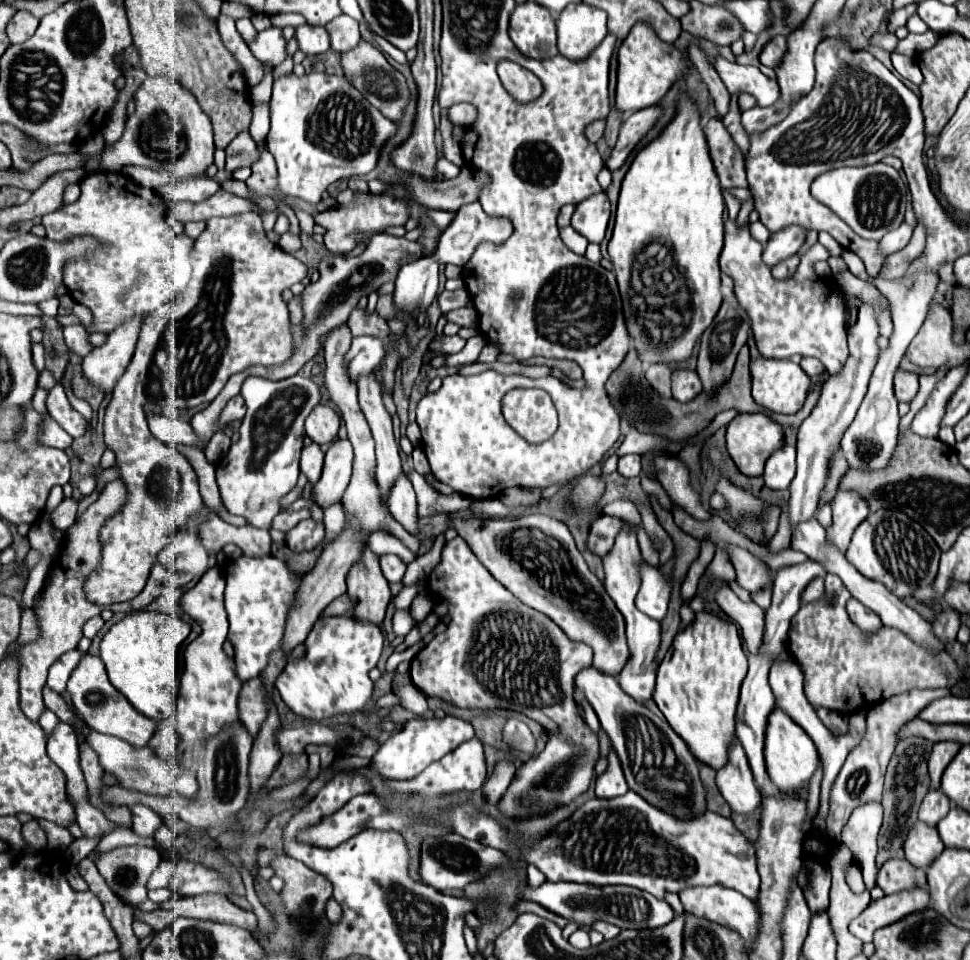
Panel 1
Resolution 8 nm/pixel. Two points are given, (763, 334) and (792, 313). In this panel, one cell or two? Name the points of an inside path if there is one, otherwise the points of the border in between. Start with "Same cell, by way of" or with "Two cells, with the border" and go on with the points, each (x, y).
Same cell, by way of (781, 330)

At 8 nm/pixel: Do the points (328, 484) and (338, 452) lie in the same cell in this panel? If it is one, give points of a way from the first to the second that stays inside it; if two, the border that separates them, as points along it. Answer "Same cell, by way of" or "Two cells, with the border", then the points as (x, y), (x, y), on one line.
Same cell, by way of (335, 467)

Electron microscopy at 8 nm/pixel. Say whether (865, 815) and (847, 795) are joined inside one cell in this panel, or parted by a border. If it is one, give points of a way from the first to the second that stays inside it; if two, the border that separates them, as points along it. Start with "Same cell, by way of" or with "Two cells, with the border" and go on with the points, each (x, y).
Two cells, with the border (840, 844), (842, 828), (847, 824), (852, 812), (864, 804), (880, 804)

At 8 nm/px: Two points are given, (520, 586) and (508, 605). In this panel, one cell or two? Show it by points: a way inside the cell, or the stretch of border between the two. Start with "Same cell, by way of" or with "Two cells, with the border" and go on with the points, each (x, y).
Two cells, with the border (476, 555), (476, 558), (484, 565), (484, 568), (518, 598), (520, 602), (538, 612), (542, 612), (559, 627)

